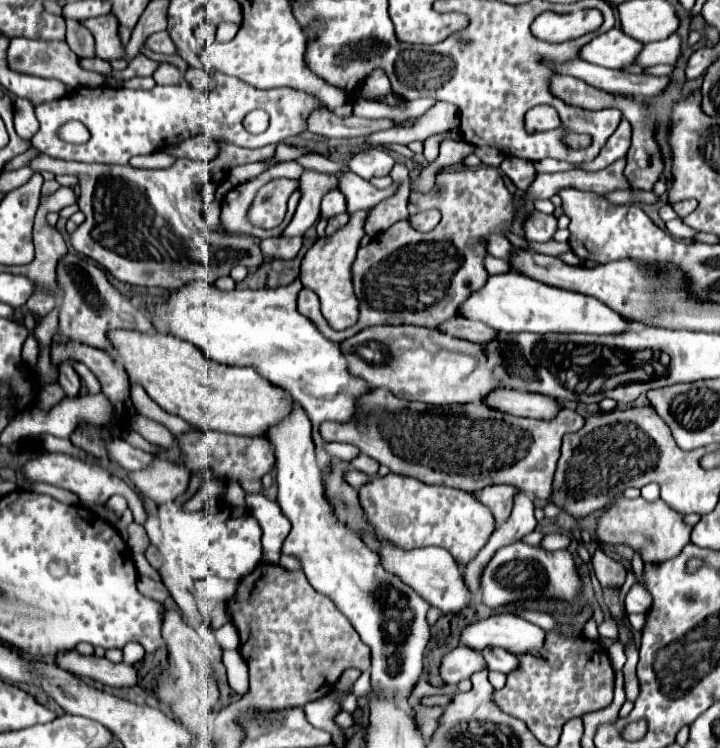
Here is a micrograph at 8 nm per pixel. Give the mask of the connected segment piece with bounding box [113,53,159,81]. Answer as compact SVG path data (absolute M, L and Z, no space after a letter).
M137 55L135 59L131 59L129 61L129 67L125 69L125 71L113 71L119 79L133 79L133 77L139 77L139 75L153 75L155 73L155 69L159 67L159 63L157 61L151 61L151 59L147 59L145 55Z

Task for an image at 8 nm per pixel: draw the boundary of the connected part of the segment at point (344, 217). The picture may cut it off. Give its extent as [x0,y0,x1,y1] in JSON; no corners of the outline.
[326,213,349,236]

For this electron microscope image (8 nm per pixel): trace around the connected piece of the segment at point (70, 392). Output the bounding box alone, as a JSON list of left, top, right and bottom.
[58,363,80,397]

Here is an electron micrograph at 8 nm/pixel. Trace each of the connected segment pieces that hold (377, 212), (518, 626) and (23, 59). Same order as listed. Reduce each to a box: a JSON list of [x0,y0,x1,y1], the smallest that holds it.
[[364,163,411,238],[461,613,547,655],[7,37,105,89]]

